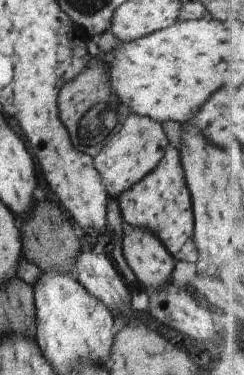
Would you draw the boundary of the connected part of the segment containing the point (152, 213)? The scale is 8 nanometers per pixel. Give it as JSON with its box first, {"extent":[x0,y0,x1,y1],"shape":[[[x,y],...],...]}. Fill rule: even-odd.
{"extent":[118,144,199,264],"shape":[[[168,144],[164,157],[144,179],[140,179],[118,198],[125,226],[150,231],[165,245],[177,261],[198,264],[199,249],[193,235],[194,214],[190,191],[184,181],[184,170],[179,150]]]}

